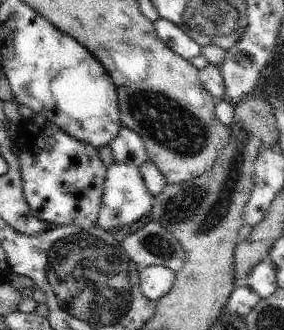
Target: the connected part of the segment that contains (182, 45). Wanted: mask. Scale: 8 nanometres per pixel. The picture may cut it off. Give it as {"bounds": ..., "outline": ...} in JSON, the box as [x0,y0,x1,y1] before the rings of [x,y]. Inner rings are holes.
{"bounds":[154,18,201,61],"outline":[[[159,18],[154,21],[156,34],[167,47],[171,48],[177,55],[191,61],[194,57],[201,54],[201,46],[193,41],[188,35],[185,35],[178,25],[165,18]]]}

